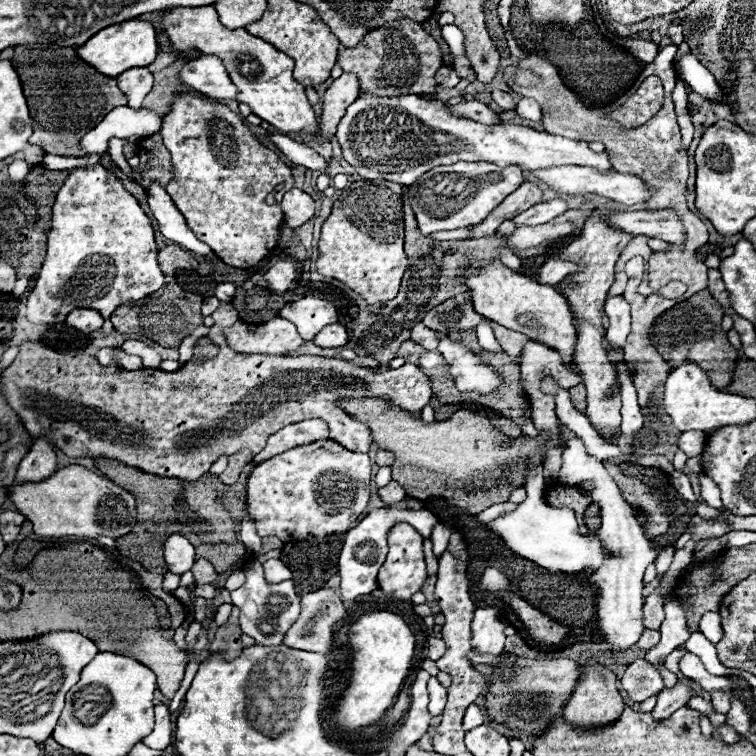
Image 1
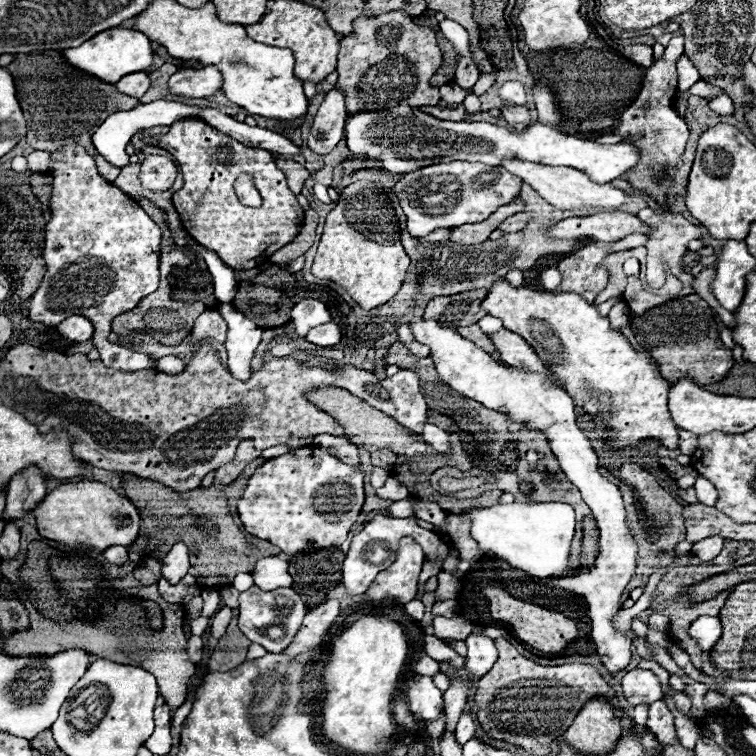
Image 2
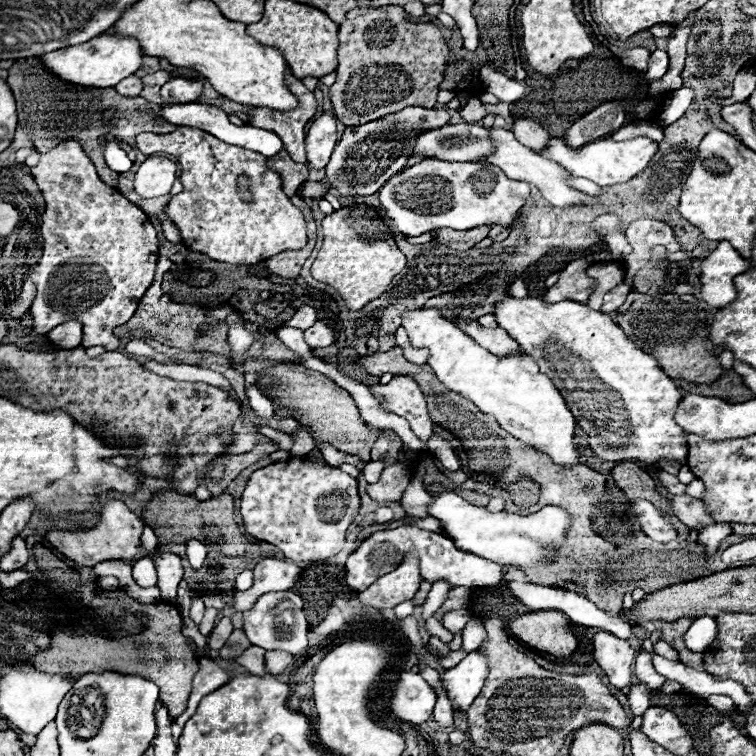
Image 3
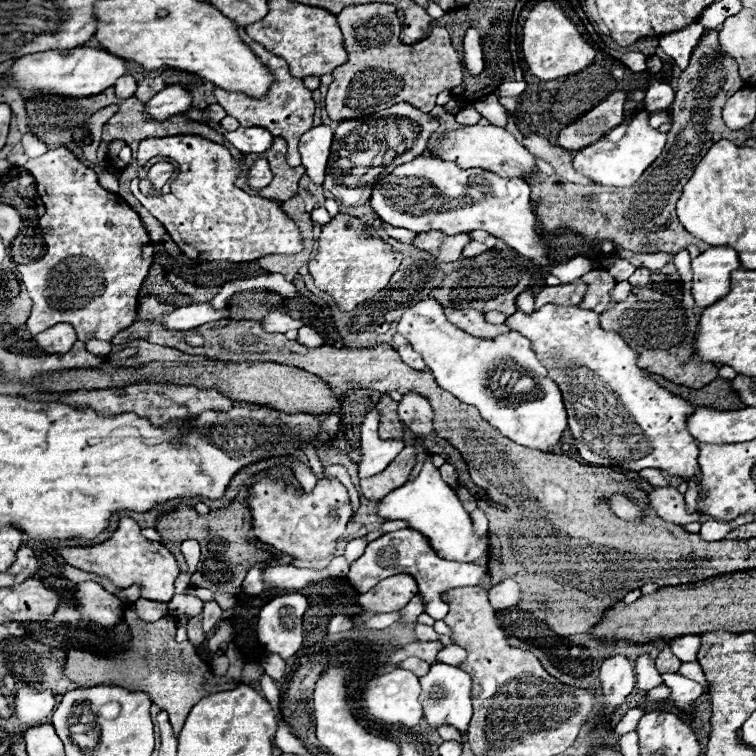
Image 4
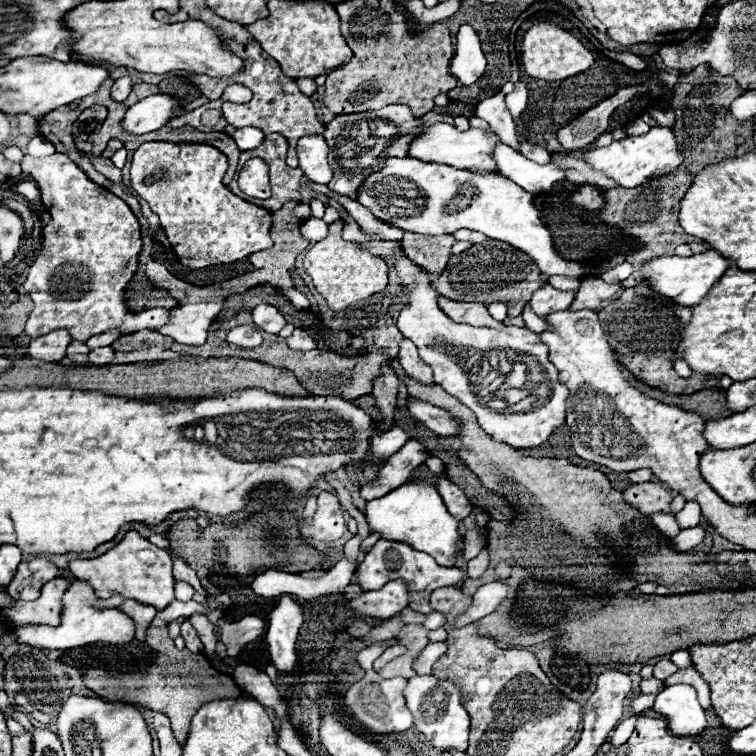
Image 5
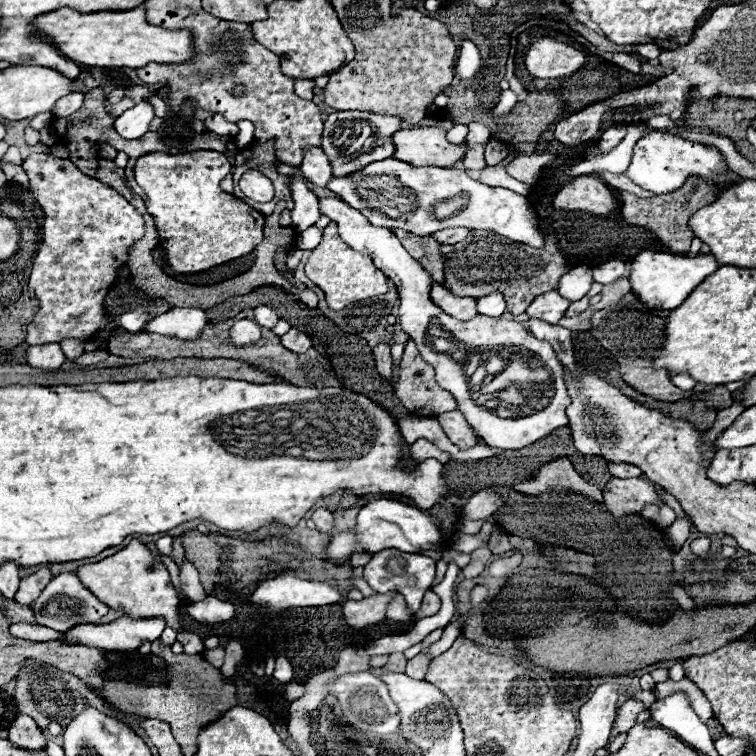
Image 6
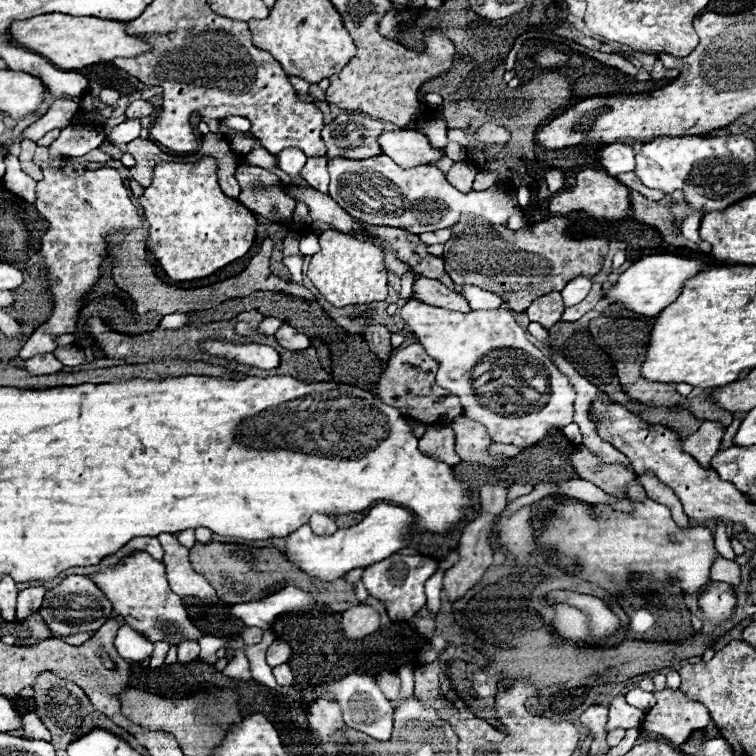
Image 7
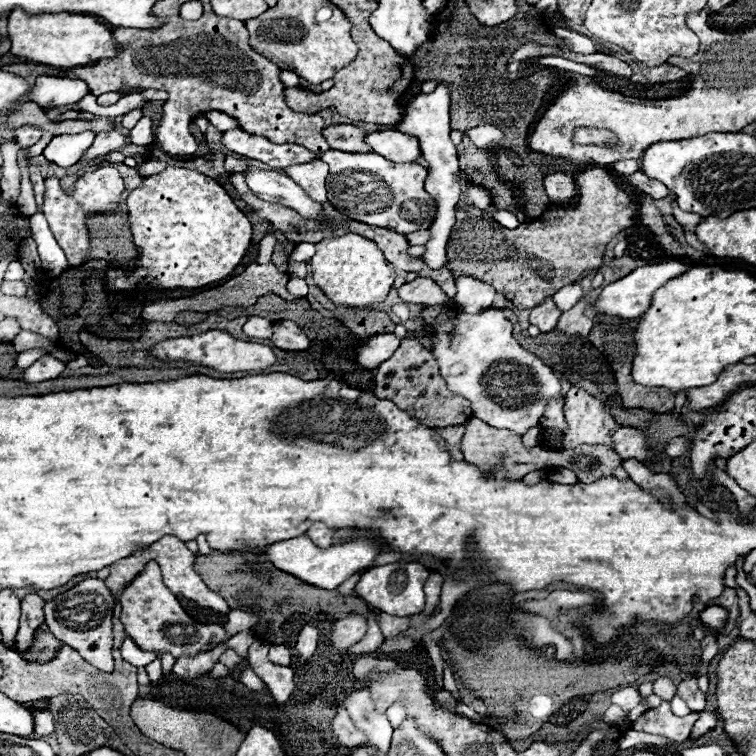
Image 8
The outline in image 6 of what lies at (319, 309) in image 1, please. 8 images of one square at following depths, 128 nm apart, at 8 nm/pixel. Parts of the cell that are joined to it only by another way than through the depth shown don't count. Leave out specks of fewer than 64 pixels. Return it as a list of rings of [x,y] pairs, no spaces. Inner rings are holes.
[[[258,306],[254,308],[254,316],[256,316],[256,322],[258,326],[264,326],[264,328],[274,328],[274,324],[278,322],[278,316],[272,308],[268,306]]]

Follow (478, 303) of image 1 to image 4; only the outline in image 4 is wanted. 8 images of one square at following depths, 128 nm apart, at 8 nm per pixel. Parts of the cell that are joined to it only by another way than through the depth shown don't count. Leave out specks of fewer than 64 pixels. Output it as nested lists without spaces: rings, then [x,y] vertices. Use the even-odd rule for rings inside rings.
[[[546,304],[534,314],[524,314],[518,310],[506,318],[504,324],[532,340],[532,348],[538,354],[538,360],[548,368],[548,378],[560,386],[568,412],[570,432],[576,440],[580,456],[586,462],[596,466],[618,466],[628,472],[656,468],[666,472],[670,478],[682,478],[686,482],[694,480],[698,484],[698,492],[704,494],[704,488],[698,482],[698,442],[692,440],[686,428],[686,420],[692,416],[694,406],[646,378],[648,372],[636,366],[636,352],[616,332],[600,328],[596,312],[582,310],[578,306]]]

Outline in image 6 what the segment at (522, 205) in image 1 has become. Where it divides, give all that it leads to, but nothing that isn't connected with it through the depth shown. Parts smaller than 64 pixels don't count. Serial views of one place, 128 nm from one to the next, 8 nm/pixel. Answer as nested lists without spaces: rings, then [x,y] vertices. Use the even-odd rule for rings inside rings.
[[[394,228],[392,232],[400,238],[402,246],[410,252],[410,256],[422,264],[422,268],[432,276],[432,280],[442,284],[444,282],[444,258],[438,252],[440,244],[436,240],[432,240],[432,236],[420,238],[412,232],[398,230],[398,228]]]

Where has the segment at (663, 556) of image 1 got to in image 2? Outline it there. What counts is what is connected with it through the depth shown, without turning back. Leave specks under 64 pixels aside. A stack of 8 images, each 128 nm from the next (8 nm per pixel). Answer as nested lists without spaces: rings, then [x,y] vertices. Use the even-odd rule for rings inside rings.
[[[654,574],[652,578],[650,578],[650,582],[648,582],[648,588],[644,590],[644,594],[642,594],[642,598],[632,606],[632,608],[622,608],[616,616],[614,616],[614,624],[616,624],[616,628],[618,630],[622,630],[622,632],[626,632],[626,634],[630,634],[630,630],[632,630],[632,620],[634,620],[634,616],[638,616],[644,608],[648,608],[648,604],[650,604],[650,594],[652,594],[652,590],[654,590],[654,586],[658,584],[658,580],[660,580],[660,574]]]

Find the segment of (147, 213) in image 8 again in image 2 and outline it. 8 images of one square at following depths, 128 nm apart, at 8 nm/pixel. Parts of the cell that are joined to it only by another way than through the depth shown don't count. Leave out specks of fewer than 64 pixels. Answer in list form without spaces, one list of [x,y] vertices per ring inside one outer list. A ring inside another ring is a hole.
[[[180,120],[170,126],[168,134],[148,138],[148,142],[144,142],[144,144],[164,148],[178,160],[180,170],[184,174],[184,188],[172,196],[172,202],[174,202],[176,212],[180,214],[180,222],[186,228],[188,236],[192,236],[200,246],[214,252],[230,268],[250,270],[250,268],[262,264],[264,260],[268,260],[272,256],[272,252],[280,250],[284,244],[290,244],[300,234],[300,228],[304,222],[304,220],[300,220],[302,208],[300,208],[296,196],[290,192],[284,172],[276,168],[274,156],[270,152],[258,150],[258,148],[248,148],[248,146],[232,140],[230,136],[224,136],[222,132],[214,130],[212,126],[208,126],[202,120]],[[242,172],[248,172],[254,176],[254,184],[262,196],[260,208],[248,208],[238,202],[238,198],[234,194],[234,180]]]

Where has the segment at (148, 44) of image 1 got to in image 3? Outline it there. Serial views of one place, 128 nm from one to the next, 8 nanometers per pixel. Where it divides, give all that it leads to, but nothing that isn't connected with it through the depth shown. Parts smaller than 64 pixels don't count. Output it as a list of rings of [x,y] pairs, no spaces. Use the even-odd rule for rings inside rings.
[[[114,34],[96,36],[80,46],[60,48],[48,54],[38,56],[40,64],[48,68],[60,80],[68,80],[70,84],[84,84],[88,88],[114,88],[126,76],[132,76],[142,66],[142,52],[134,38],[118,38]]]

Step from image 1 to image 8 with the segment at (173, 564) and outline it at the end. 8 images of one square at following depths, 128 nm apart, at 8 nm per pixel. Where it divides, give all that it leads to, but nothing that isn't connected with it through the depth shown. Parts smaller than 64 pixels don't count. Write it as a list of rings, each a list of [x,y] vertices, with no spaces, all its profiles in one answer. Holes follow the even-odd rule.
[[[148,562],[144,572],[126,586],[126,590],[120,594],[120,604],[122,604],[122,624],[126,634],[144,650],[170,652],[174,658],[196,656],[200,652],[212,650],[226,636],[222,626],[200,624],[184,612],[176,596],[164,586],[160,566],[156,562]]]

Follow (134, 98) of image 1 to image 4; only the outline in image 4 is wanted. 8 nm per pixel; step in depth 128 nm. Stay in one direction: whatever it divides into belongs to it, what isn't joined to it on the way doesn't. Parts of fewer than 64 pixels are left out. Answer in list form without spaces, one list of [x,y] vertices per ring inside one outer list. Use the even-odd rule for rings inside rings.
[[[130,74],[122,76],[122,78],[114,84],[114,92],[116,92],[116,96],[118,96],[120,100],[132,98],[134,92],[136,92],[136,80],[134,80],[134,76],[130,76]]]

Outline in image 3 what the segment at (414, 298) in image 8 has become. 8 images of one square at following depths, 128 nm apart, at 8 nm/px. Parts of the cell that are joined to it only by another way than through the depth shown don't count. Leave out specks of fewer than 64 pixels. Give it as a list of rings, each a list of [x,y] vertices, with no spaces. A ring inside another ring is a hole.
[[[458,320],[456,326],[464,334],[468,334],[472,340],[476,340],[480,346],[488,348],[492,354],[506,356],[506,354],[520,348],[516,344],[516,340],[512,340],[504,328],[484,328],[478,324],[478,320],[472,320],[472,322],[470,320]]]

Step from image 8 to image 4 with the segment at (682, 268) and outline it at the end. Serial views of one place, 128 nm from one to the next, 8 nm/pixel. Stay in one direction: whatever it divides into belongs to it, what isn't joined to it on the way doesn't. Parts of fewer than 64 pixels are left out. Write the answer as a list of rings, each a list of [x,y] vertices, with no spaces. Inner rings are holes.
[[[712,246],[700,256],[692,258],[692,286],[690,294],[698,306],[710,306],[724,298],[730,290],[730,274],[740,268],[736,250],[726,246]]]

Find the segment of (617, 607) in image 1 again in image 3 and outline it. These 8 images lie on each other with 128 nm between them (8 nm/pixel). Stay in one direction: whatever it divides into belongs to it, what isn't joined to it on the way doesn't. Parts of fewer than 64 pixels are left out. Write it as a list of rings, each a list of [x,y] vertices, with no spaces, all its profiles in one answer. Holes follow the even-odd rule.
[[[418,308],[402,316],[402,326],[408,332],[414,348],[428,350],[428,364],[438,380],[452,392],[474,402],[484,414],[490,414],[498,424],[518,438],[524,446],[548,454],[556,464],[578,464],[578,450],[574,446],[574,416],[552,380],[538,372],[534,358],[520,350],[512,356],[496,356],[478,346],[470,336],[460,332],[454,322],[446,320],[436,308]],[[503,566],[503,579],[527,583],[526,575],[520,569],[513,566]],[[610,632],[594,634],[594,660],[606,672],[610,684],[616,690],[624,690],[632,684],[634,658],[636,652],[626,640],[620,640]]]

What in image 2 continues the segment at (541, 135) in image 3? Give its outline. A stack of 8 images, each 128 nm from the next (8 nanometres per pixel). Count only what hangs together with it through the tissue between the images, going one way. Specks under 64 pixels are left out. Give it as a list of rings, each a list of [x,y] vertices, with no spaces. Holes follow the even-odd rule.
[[[504,106],[502,108],[502,116],[506,118],[506,122],[512,126],[512,130],[516,132],[522,132],[524,128],[532,126],[532,116],[530,116],[530,110],[524,108],[524,106]]]

